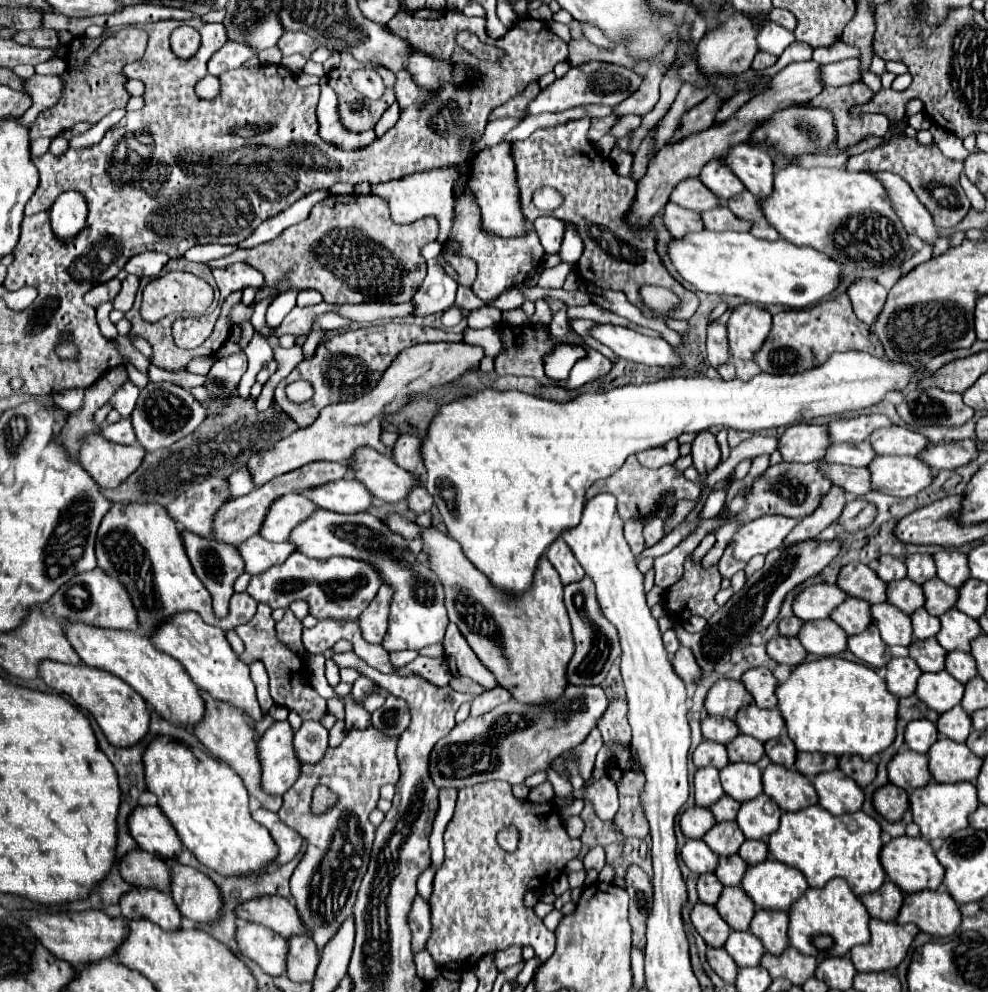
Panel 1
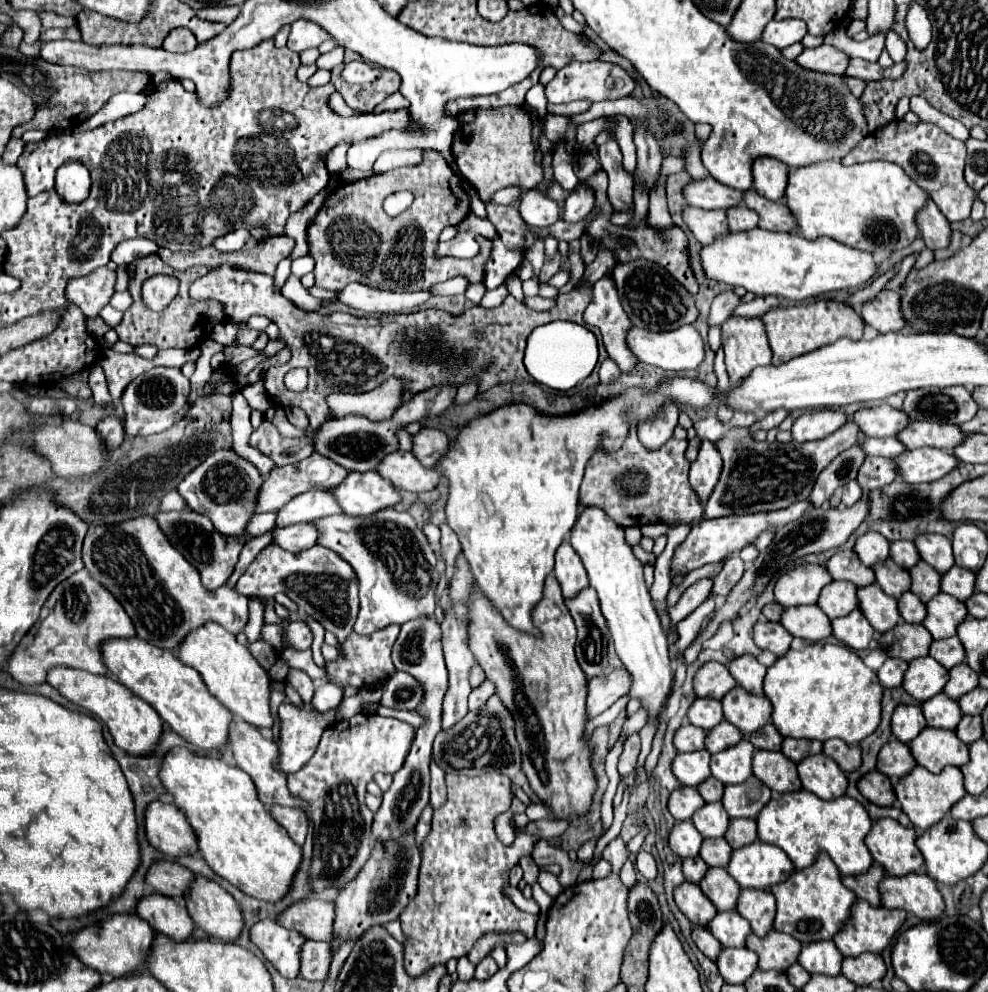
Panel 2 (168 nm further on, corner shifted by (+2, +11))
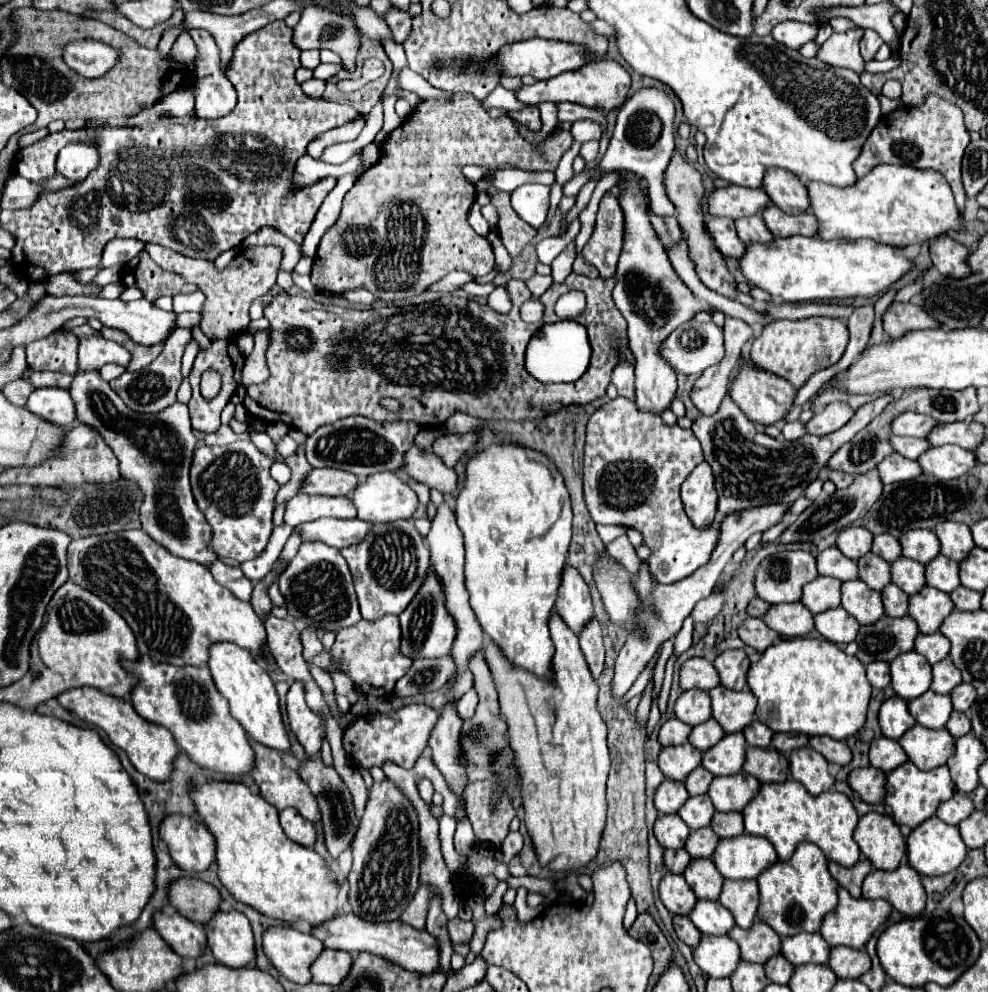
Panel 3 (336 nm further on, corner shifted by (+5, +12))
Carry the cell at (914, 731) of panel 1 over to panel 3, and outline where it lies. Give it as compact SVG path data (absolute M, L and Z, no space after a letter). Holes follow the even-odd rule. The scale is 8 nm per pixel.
M894 695L882 703L878 721L880 721L882 735L888 739L894 739L894 741L898 741L916 723L914 717L906 709L906 701L898 695Z

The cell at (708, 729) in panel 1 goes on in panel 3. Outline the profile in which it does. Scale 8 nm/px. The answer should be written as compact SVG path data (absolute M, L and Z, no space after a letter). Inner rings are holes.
M700 689L684 691L674 703L674 715L676 715L676 719L680 719L682 723L688 723L688 725L698 725L698 723L708 721L712 717L708 693L700 691Z

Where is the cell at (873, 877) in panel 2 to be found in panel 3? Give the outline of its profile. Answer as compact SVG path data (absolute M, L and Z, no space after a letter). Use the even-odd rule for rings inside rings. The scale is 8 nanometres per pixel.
M862 857L852 867L842 867L842 865L834 863L834 861L830 861L828 869L830 869L830 875L838 881L840 887L844 887L852 897L860 897L862 895L860 885L862 885L864 877L872 871L872 863L866 857Z

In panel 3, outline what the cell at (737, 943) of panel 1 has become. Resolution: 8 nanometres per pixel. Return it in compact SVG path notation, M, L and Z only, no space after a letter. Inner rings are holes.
M698 899L688 917L704 935L726 935L734 925L732 913L728 913L728 909L724 909L718 901L708 899Z

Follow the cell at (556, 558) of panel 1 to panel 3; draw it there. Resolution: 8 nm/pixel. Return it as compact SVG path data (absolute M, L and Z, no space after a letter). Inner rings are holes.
M566 567L564 571L564 583L560 585L556 613L576 635L580 635L586 629L586 625L594 619L590 589L580 577L580 573L572 567Z

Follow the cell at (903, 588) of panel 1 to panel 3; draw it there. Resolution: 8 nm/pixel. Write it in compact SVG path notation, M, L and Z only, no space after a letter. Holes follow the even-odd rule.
M866 553L858 561L858 571L860 579L876 591L882 591L884 585L890 583L890 563L884 561L882 557L876 557L874 553Z

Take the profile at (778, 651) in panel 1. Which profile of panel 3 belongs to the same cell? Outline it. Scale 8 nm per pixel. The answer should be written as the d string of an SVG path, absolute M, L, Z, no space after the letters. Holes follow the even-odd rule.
M748 617L746 621L740 623L740 627L738 627L738 637L740 637L746 645L754 647L754 649L760 651L760 653L762 653L768 645L772 645L774 641L778 641L778 633L772 631L762 619L754 619L754 617Z

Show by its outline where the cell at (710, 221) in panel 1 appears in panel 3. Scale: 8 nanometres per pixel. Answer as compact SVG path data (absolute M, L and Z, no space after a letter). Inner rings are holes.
M746 217L736 221L738 237L750 245L750 243L770 243L774 241L774 235L768 231L766 223L762 217Z

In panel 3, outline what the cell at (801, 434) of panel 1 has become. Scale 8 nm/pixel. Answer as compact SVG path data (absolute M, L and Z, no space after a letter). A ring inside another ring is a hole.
M836 401L836 403L830 403L824 411L816 413L806 423L806 427L808 427L808 433L812 435L828 435L844 427L852 417L854 417L854 409L848 403Z

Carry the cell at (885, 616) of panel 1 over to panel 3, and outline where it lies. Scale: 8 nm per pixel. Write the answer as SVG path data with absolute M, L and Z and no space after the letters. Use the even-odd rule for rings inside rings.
M846 581L842 583L842 603L840 603L860 625L870 625L884 615L882 595L874 589L868 589L864 581Z

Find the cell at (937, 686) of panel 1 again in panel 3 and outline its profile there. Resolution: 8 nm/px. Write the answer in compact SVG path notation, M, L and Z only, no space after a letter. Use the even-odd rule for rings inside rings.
M906 651L890 661L890 677L896 695L910 701L928 691L932 683L932 667L920 657L920 653Z

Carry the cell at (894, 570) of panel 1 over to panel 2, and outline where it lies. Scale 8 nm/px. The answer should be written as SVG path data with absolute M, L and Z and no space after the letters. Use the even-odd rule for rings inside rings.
M863 534L857 538L855 552L865 566L875 566L889 558L889 542L881 534Z

